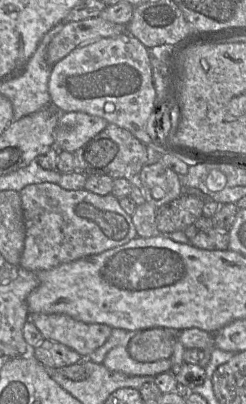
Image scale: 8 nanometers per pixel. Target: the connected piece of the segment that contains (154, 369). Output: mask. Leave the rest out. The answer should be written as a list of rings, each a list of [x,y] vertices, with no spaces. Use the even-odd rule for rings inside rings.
[[[127,331],[122,341],[111,349],[103,361],[103,365],[110,371],[120,372],[129,376],[153,376],[170,373],[171,359],[155,362],[137,362],[128,353],[128,344],[139,331]]]

